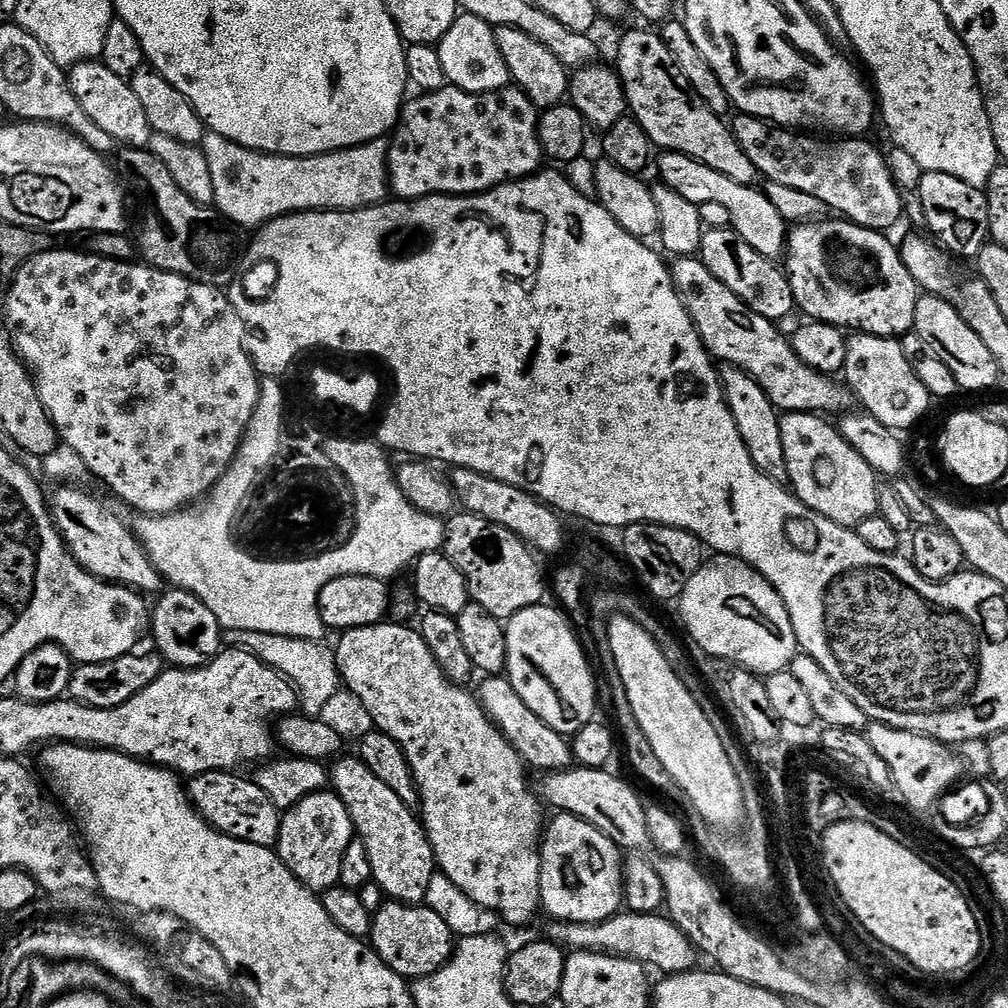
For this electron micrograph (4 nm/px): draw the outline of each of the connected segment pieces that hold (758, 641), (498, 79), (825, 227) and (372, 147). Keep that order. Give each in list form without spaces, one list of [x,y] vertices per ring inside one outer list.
[[[713,555],[690,582],[686,582],[684,593],[678,601],[680,620],[688,631],[688,636],[708,656],[716,660],[729,660],[736,668],[745,668],[761,678],[773,676],[775,672],[785,671],[798,654],[798,645],[790,616],[782,598],[770,586],[762,574],[758,574],[737,556]]]
[[[466,12],[457,15],[450,30],[446,30],[446,34],[435,47],[451,87],[470,94],[486,94],[512,84],[510,70],[506,70],[506,62],[498,51],[496,29],[491,24],[482,22],[482,18],[474,18],[474,14]]]
[[[825,218],[822,220],[811,220],[809,224],[797,224],[787,233],[786,236],[786,275],[792,293],[796,299],[796,308],[799,311],[804,311],[809,321],[821,320],[824,324],[832,324],[836,328],[845,330],[859,330],[866,336],[891,336],[893,338],[903,338],[914,329],[914,310],[918,299],[918,289],[914,278],[910,274],[910,270],[906,270],[906,266],[900,257],[899,247],[895,243],[891,244],[887,240],[888,237],[883,231],[863,228],[858,224],[854,224],[849,219],[845,218]]]
[[[208,132],[202,141],[214,182],[214,204],[237,229],[259,230],[291,212],[353,212],[389,199],[388,140],[381,138],[321,156],[277,156],[255,152]]]

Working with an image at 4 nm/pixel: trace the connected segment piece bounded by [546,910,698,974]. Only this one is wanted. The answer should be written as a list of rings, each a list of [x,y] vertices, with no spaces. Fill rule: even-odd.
[[[621,911],[600,924],[565,924],[552,922],[547,939],[564,950],[572,952],[605,952],[608,956],[622,956],[639,964],[654,967],[660,974],[690,972],[697,967],[697,949],[688,941],[688,935],[664,914]]]

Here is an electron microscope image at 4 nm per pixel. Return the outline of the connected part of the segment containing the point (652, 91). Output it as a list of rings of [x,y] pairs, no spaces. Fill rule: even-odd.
[[[656,30],[648,31],[652,32],[626,33],[616,48],[614,71],[620,76],[624,87],[624,96],[628,100],[628,112],[631,119],[638,121],[642,130],[646,130],[649,140],[657,149],[681,152],[710,166],[710,170],[718,170],[718,174],[726,174],[726,178],[730,178],[734,182],[749,186],[755,185],[758,180],[756,168],[750,162],[750,158],[746,158],[742,146],[732,135],[731,127],[721,117],[715,116],[704,105],[702,98],[698,98],[698,94],[694,94],[694,90],[686,82],[686,78],[682,78],[682,70],[678,70],[663,35]]]

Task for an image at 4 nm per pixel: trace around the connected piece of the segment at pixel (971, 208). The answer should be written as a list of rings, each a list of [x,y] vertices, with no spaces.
[[[925,172],[918,199],[920,212],[929,230],[933,232],[931,235],[935,243],[953,257],[975,258],[982,246],[989,243],[988,198],[981,189],[966,186],[966,182],[962,182],[962,178],[954,178],[954,174]]]

